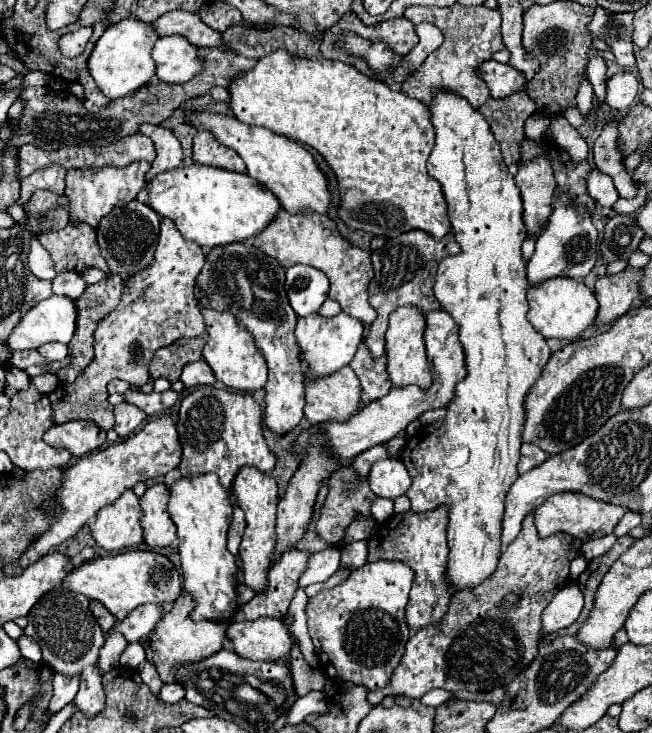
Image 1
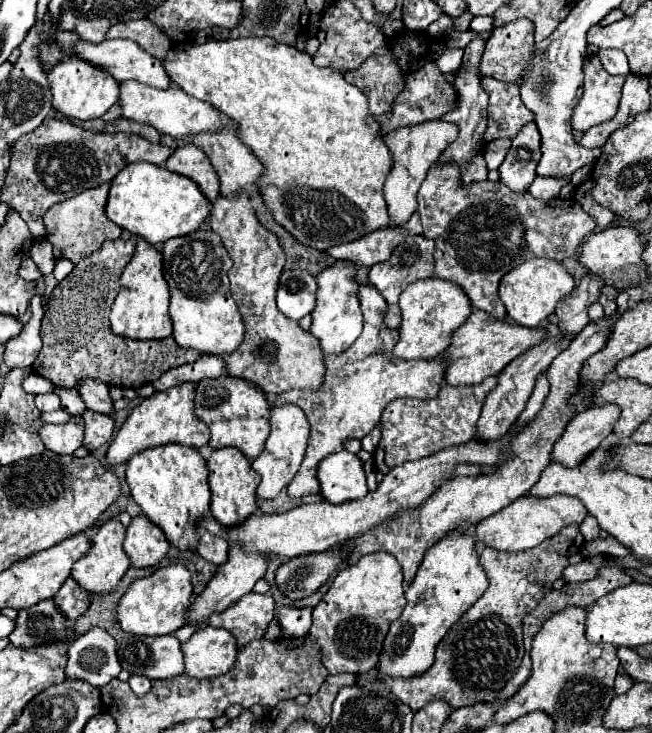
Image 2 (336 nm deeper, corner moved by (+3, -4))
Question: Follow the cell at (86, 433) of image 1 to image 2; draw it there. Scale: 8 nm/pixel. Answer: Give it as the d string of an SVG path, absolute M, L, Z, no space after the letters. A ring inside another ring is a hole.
M73 417L63 425L43 425L39 431L43 445L59 455L73 455L83 443L83 417Z

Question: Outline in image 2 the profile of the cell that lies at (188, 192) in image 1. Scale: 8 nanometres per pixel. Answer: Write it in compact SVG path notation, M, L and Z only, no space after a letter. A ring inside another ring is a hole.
M129 163L129 167L123 167L111 181L105 205L105 215L113 223L133 235L143 237L151 245L197 231L209 217L209 211L209 201L191 179L173 175L165 167L151 163Z

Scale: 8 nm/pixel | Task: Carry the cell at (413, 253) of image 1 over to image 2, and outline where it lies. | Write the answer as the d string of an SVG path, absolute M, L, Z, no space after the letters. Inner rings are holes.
M409 235L405 237L403 243L399 243L393 253L391 259L377 263L371 267L369 271L369 281L371 285L385 297L387 301L387 313L385 313L385 325L391 329L397 329L401 325L401 309L399 309L399 295L405 291L405 287L413 281L419 279L429 279L433 275L433 247L435 243L423 235Z

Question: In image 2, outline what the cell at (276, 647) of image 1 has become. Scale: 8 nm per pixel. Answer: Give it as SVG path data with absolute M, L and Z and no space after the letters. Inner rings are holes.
M205 625L197 629L189 641L181 643L181 651L185 655L183 675L209 679L225 675L233 667L237 645L229 631Z

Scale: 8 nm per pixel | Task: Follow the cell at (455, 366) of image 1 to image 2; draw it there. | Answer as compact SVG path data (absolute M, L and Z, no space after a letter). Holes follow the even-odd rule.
M473 311L469 319L453 333L451 347L445 351L445 359L449 361L445 383L473 385L473 383L481 383L489 375L499 375L505 369L505 365L509 365L515 357L525 353L529 347L535 347L541 339L545 339L545 327L529 329L515 325L509 319L495 319L485 311Z

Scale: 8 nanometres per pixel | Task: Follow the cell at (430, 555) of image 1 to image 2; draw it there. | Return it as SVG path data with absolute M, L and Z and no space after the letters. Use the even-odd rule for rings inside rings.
M617 315L611 319L601 319L597 323L589 323L573 341L571 345L553 359L553 363L547 369L547 377L551 383L551 391L543 403L543 409L537 413L537 417L519 431L511 441L509 449L513 451L513 459L505 459L505 463L497 463L497 469L487 475L475 475L475 477L453 477L449 483L443 483L437 487L437 491L421 503L421 507L415 507L413 511L405 511L401 519L393 519L393 523L385 523L385 527L377 527L377 531L369 531L369 535L359 535L357 539L351 539L351 553L347 557L349 565L357 563L363 555L375 553L375 551L387 551L397 557L399 565L403 567L405 583L409 585L419 569L419 563L423 561L423 555L429 547L433 547L441 537L453 533L453 531L467 531L469 525L477 525L481 519L501 511L501 507L507 507L513 503L513 499L525 495L537 481L541 471L549 465L549 453L559 439L559 435L565 431L567 421L573 419L575 409L569 403L569 399L579 389L579 371L593 353L601 351L605 345L605 339L617 321Z

